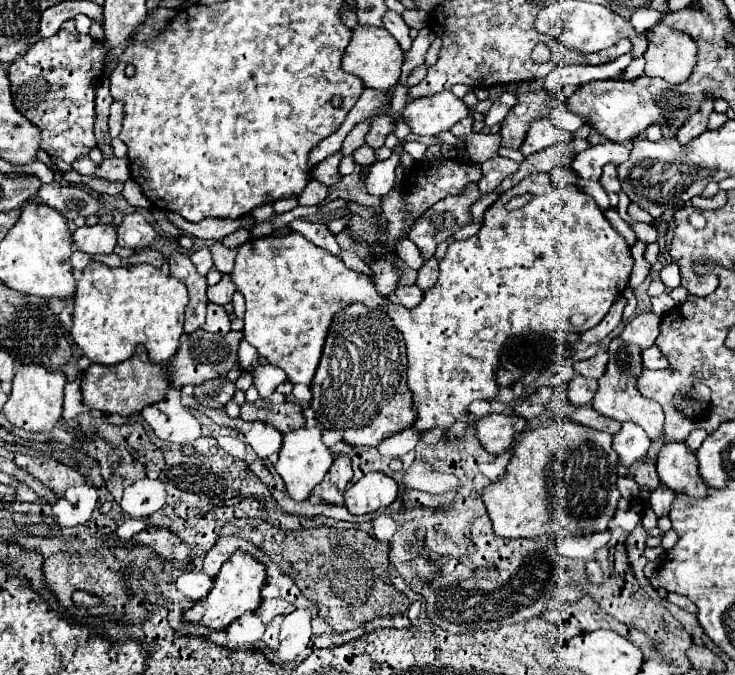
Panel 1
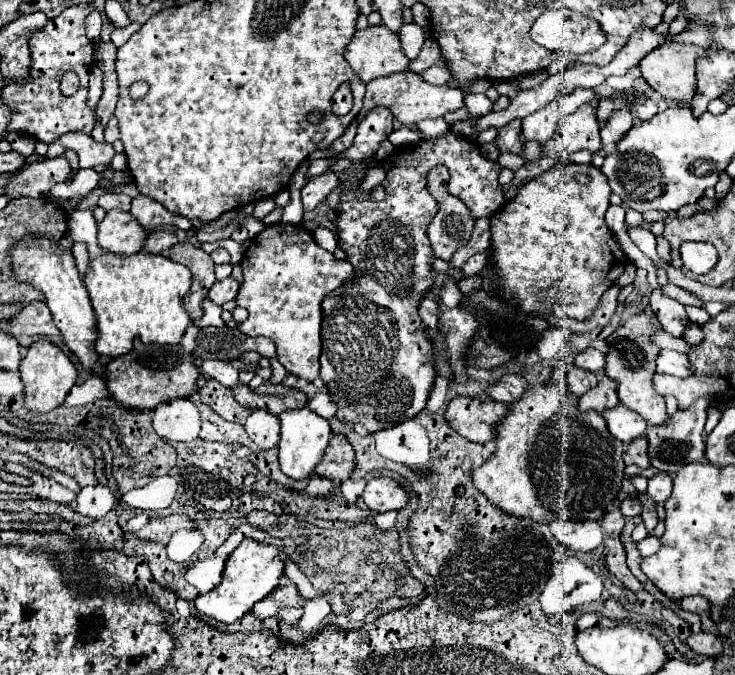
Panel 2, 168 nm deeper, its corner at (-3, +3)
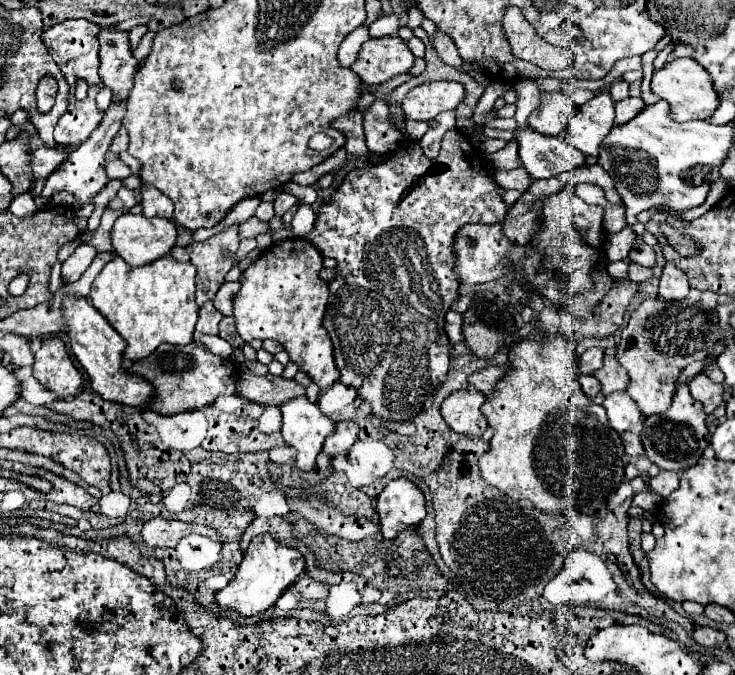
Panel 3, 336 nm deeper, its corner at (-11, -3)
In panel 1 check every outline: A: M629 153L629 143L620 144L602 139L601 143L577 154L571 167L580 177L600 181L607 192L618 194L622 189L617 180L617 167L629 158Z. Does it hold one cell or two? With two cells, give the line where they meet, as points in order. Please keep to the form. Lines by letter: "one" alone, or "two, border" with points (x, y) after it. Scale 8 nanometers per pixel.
A: two, border (617, 165), (612, 161), (608, 162), (601, 170), (600, 180)

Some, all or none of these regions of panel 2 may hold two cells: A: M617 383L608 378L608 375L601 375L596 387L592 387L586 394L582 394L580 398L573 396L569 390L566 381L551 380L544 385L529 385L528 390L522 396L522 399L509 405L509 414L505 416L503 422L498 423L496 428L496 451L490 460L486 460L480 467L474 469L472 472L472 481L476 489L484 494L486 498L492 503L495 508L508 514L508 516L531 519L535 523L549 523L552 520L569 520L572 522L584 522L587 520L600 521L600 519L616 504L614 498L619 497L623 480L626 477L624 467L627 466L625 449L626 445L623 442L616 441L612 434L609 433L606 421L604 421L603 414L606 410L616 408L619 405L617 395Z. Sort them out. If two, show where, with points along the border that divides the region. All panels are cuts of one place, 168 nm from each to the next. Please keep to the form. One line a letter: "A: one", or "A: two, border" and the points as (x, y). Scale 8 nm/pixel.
A: two, border (579, 398), (577, 406), (582, 411), (592, 410), (602, 415)

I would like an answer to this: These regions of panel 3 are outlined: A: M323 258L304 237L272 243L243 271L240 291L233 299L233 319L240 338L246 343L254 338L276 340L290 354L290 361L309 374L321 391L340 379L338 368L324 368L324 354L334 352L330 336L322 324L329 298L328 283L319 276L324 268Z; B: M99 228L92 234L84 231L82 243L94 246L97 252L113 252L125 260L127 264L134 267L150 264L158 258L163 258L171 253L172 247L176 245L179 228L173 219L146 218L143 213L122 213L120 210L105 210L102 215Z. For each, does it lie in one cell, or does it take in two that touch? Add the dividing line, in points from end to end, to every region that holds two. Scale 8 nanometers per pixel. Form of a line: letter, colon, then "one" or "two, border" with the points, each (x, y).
A: one
B: two, border (123, 213), (113, 222), (111, 227), (110, 240), (113, 251)

